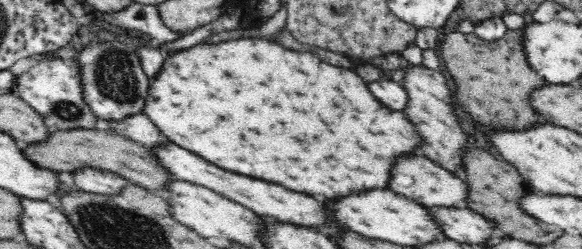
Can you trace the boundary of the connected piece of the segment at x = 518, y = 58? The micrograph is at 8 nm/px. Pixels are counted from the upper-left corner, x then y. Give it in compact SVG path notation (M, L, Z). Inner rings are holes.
M525 17L524 25L521 28L509 29L503 38L494 41L483 40L474 32L473 34L463 34L459 31L451 31L442 37L441 57L445 61L446 70L457 86L455 94L459 96L459 100L456 102L461 102L459 106L465 106L475 116L475 120L489 124L493 128L519 131L531 130L541 122L539 114L531 106L531 92L547 86L547 80L543 80L529 66L525 26L529 26L531 22L534 22L531 17ZM487 76L493 80L491 84L485 82ZM467 98L471 98L471 102ZM477 98L481 98L481 100L477 100Z

